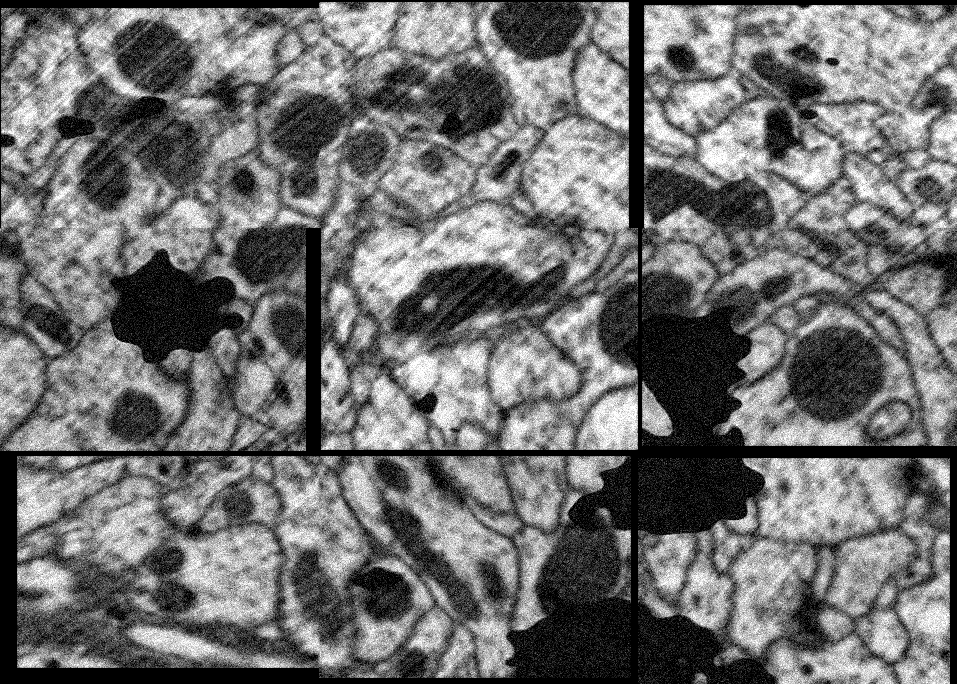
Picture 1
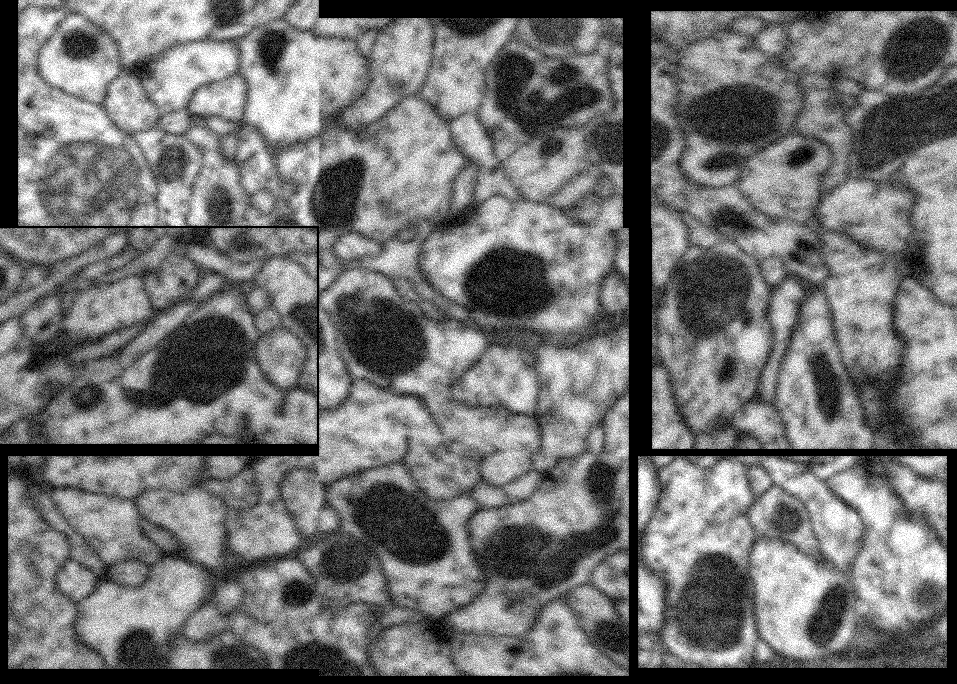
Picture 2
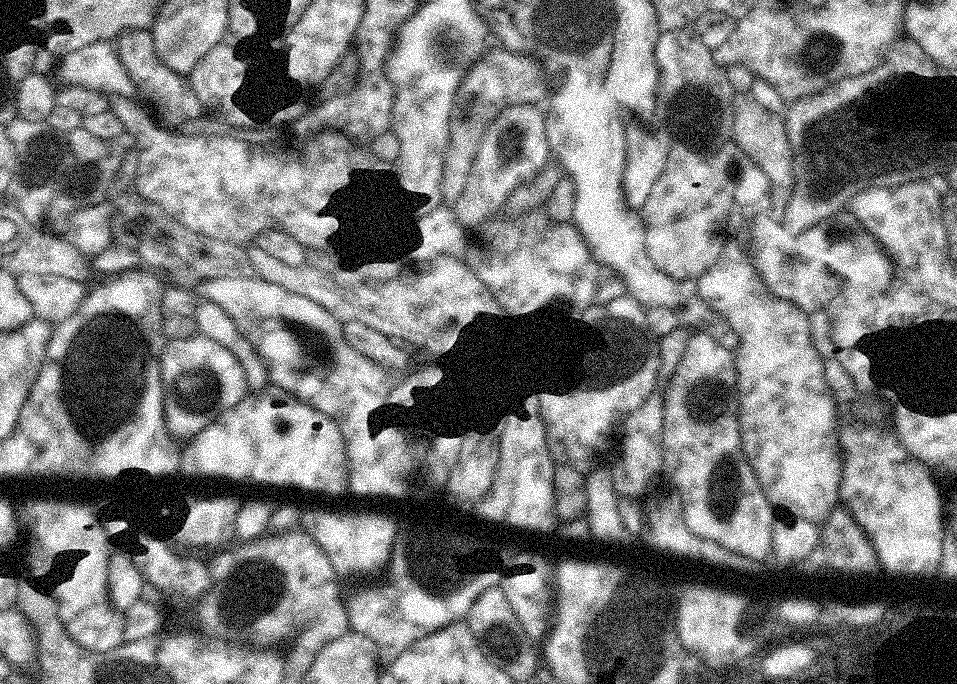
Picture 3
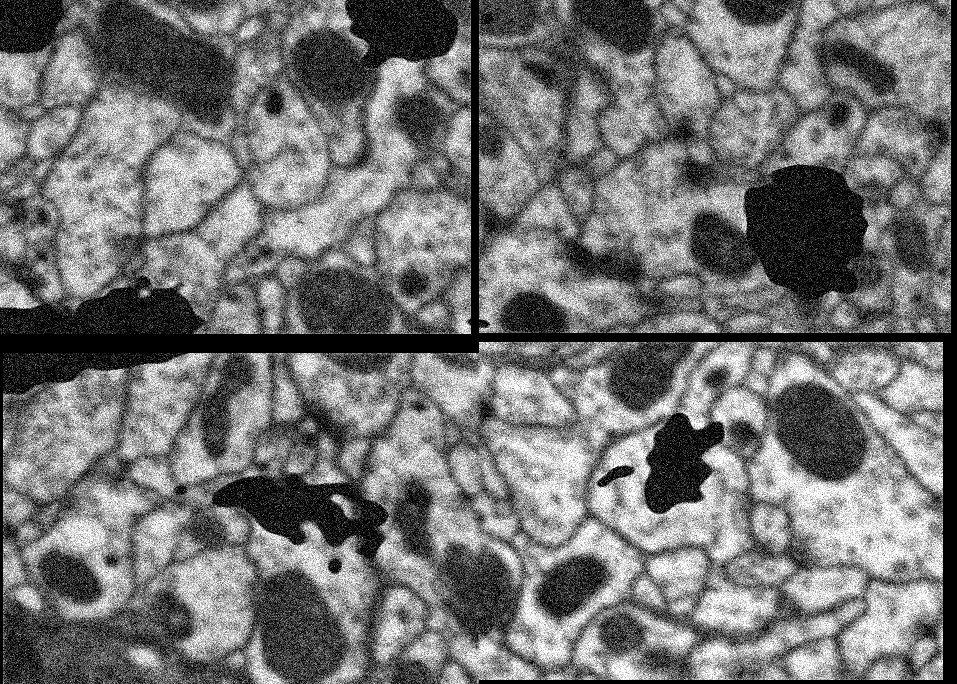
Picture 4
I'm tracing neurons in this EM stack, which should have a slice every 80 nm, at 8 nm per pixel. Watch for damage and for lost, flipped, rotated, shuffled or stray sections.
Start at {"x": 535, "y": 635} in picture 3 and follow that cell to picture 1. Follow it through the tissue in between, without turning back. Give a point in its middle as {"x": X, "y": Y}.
{"x": 386, "y": 601}

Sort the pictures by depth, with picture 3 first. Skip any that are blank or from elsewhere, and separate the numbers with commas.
3, 4, 2, 1

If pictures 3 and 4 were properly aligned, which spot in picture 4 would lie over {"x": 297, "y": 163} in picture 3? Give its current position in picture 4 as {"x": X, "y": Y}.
{"x": 684, "y": 196}

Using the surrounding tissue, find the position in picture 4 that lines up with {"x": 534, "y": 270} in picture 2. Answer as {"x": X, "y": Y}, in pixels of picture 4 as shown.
{"x": 505, "y": 310}

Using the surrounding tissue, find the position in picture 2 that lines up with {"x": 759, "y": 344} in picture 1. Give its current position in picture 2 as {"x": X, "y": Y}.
{"x": 279, "y": 344}

